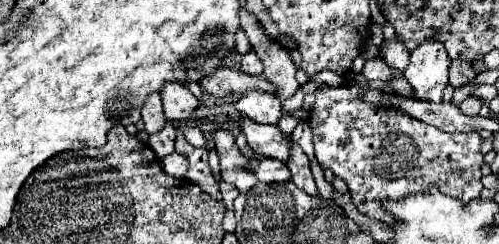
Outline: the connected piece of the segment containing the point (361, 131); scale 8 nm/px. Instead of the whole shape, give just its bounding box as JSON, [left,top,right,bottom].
[307,84,483,226]

